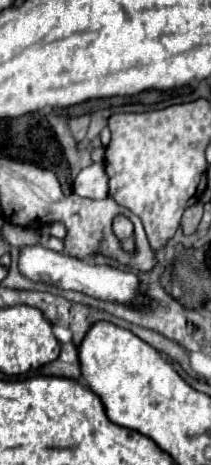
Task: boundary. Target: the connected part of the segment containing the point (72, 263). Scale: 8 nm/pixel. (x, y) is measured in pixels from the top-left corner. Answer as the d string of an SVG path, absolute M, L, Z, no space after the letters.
M42 245L22 247L20 257L18 257L18 269L20 269L20 273L24 277L28 277L32 281L54 285L58 289L82 291L82 293L92 295L96 299L120 301L120 303L130 303L130 301L140 301L142 299L142 307L150 303L148 297L140 297L140 279L134 273L120 271L120 269L114 269L114 267L108 267L108 265L84 263L82 259L74 259L70 255L64 255L64 253L50 251L46 247L42 247Z

